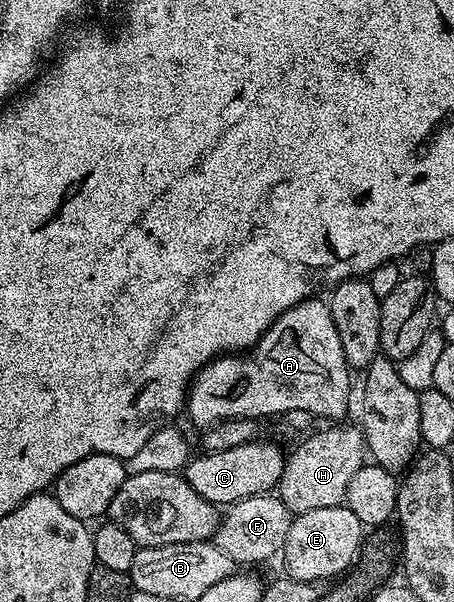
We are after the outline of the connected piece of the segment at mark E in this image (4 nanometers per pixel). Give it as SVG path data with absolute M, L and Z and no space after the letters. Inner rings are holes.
M342 504L297 513L291 519L288 538L280 553L280 560L286 563L285 575L304 582L330 582L341 577L359 559L364 544L362 532L364 525L360 518L356 518L356 514Z

